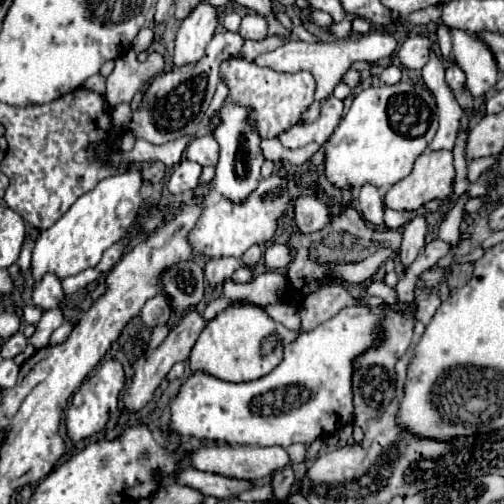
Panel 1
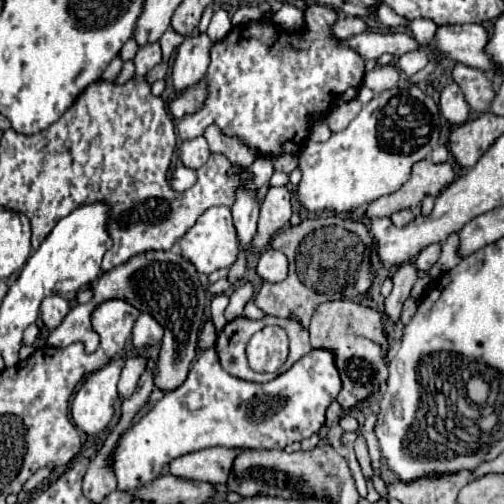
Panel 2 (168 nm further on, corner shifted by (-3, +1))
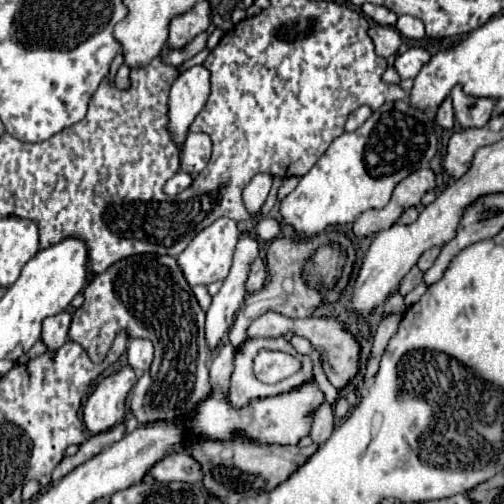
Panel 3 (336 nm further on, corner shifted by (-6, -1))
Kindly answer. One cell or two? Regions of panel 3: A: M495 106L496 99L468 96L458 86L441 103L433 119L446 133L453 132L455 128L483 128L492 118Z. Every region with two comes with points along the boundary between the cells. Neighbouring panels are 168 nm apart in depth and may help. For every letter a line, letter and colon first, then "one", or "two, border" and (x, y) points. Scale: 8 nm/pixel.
A: two, border (450, 96), (453, 112), (457, 127)

